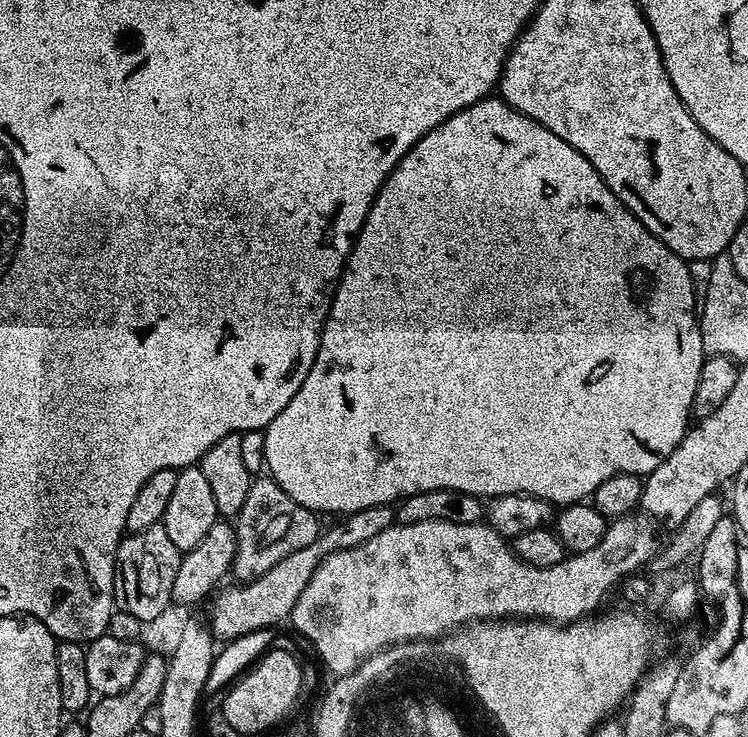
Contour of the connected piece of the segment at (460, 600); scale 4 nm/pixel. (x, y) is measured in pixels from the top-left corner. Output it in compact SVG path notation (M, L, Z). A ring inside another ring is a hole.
M644 514L615 517L609 523L602 542L598 542L598 546L594 546L594 550L568 554L565 555L562 562L558 562L558 566L539 568L521 560L516 555L513 545L505 537L499 536L486 522L479 524L459 524L458 522L446 522L445 520L427 520L426 522L414 522L413 524L397 522L391 528L382 530L382 534L374 534L374 538L370 538L370 542L362 542L358 546L335 552L325 558L318 566L318 570L314 570L310 582L306 582L306 590L302 590L302 594L294 606L290 624L293 624L316 647L316 652L320 655L321 662L333 672L331 675L336 678L350 674L363 660L368 660L374 653L380 652L384 648L389 648L391 644L401 644L404 640L435 640L436 637L453 631L457 626L470 624L476 620L535 618L562 625L571 624L574 620L591 617L597 611L595 608L603 602L604 595L612 587L615 589L624 577L643 569L649 563L649 560L657 554L656 532L652 527L654 527L653 521Z

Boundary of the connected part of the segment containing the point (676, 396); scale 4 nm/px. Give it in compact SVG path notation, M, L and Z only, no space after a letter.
M489 98L474 102L474 106L463 108L461 112L446 118L446 122L434 126L434 130L425 134L401 158L400 165L388 175L386 182L380 187L380 193L377 194L376 201L372 203L372 209L368 211L362 230L356 235L352 253L344 261L344 273L340 276L340 283L336 285L336 293L332 295L332 305L320 335L320 345L318 354L314 358L314 366L310 366L310 374L306 374L298 394L294 394L294 398L290 398L290 402L286 402L284 409L269 422L267 428L263 429L264 463L267 475L276 480L278 486L282 486L282 490L286 490L290 498L294 498L294 502L306 506L317 514L323 514L323 512L351 514L379 504L395 505L426 490L458 490L481 498L526 494L542 498L553 506L563 506L587 501L592 493L598 490L598 486L602 486L606 478L614 478L614 474L647 477L649 472L662 466L662 462L666 462L670 454L674 454L674 450L688 431L694 390L698 390L698 374L702 374L702 366L706 359L698 319L698 292L696 294L696 284L692 281L692 272L687 267L691 268L679 254L666 247L658 237L652 236L650 230L646 230L646 226L642 226L638 217L610 191L606 182L602 182L598 170L594 170L594 166L590 166L588 159L578 154L578 150L574 150L570 142L562 142L558 134L546 130L546 126L542 126L534 118L514 110L509 104L504 103L503 99Z

